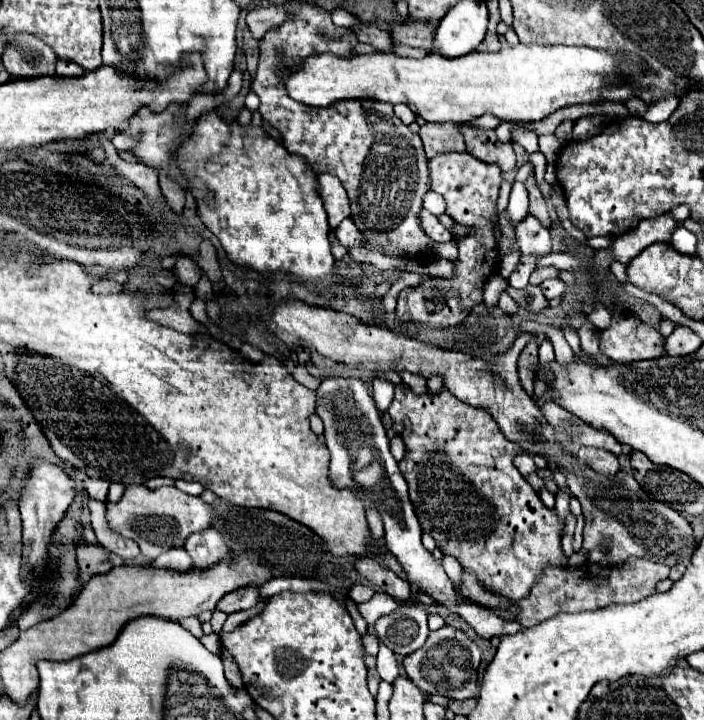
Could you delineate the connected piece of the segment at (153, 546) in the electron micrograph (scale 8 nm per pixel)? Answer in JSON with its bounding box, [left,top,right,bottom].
[106,486,214,560]

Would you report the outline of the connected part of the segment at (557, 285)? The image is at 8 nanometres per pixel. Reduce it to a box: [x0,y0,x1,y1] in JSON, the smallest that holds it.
[540,278,564,300]

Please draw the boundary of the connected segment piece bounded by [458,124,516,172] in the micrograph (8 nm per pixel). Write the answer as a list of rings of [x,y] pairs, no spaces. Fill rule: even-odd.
[[[468,124],[458,126],[466,142],[466,152],[488,164],[498,164],[502,172],[512,172],[516,168],[516,156],[510,142],[500,142],[494,130],[482,130]]]

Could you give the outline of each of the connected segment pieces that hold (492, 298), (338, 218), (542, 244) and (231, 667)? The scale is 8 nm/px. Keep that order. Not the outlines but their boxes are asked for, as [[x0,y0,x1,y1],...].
[[484,274,508,308],[318,174,350,230],[516,214,552,254],[220,650,244,688]]

